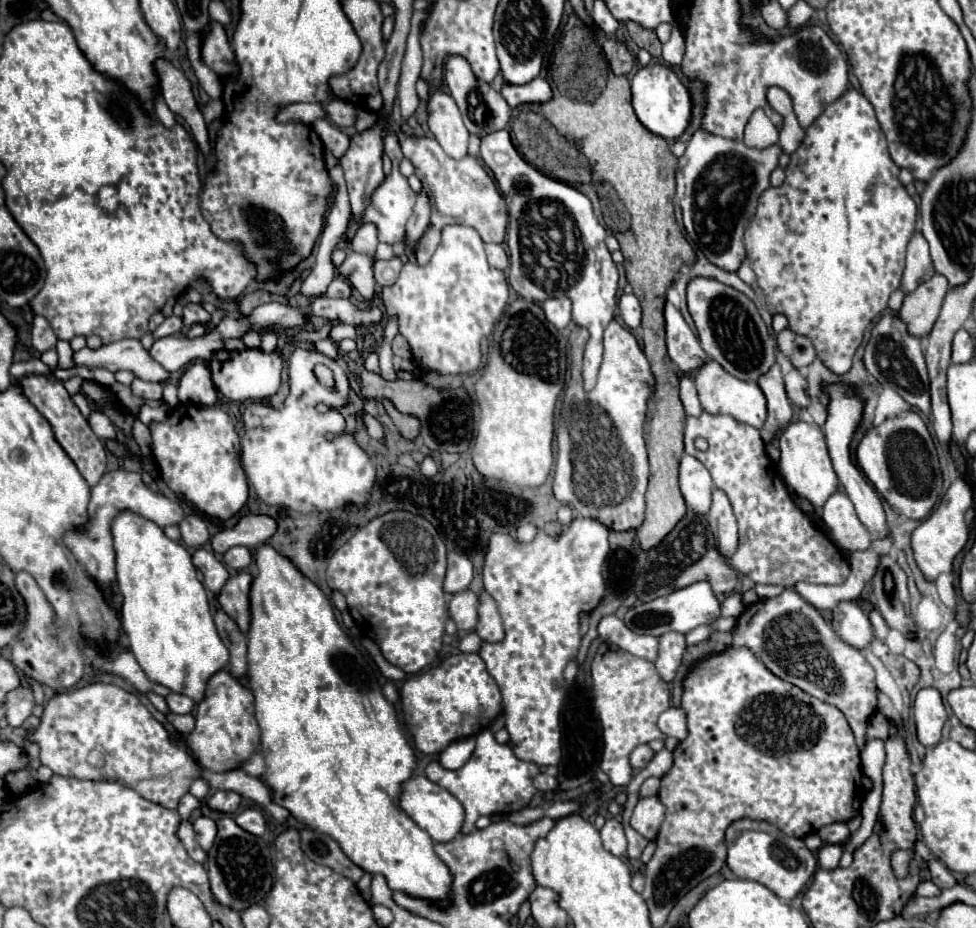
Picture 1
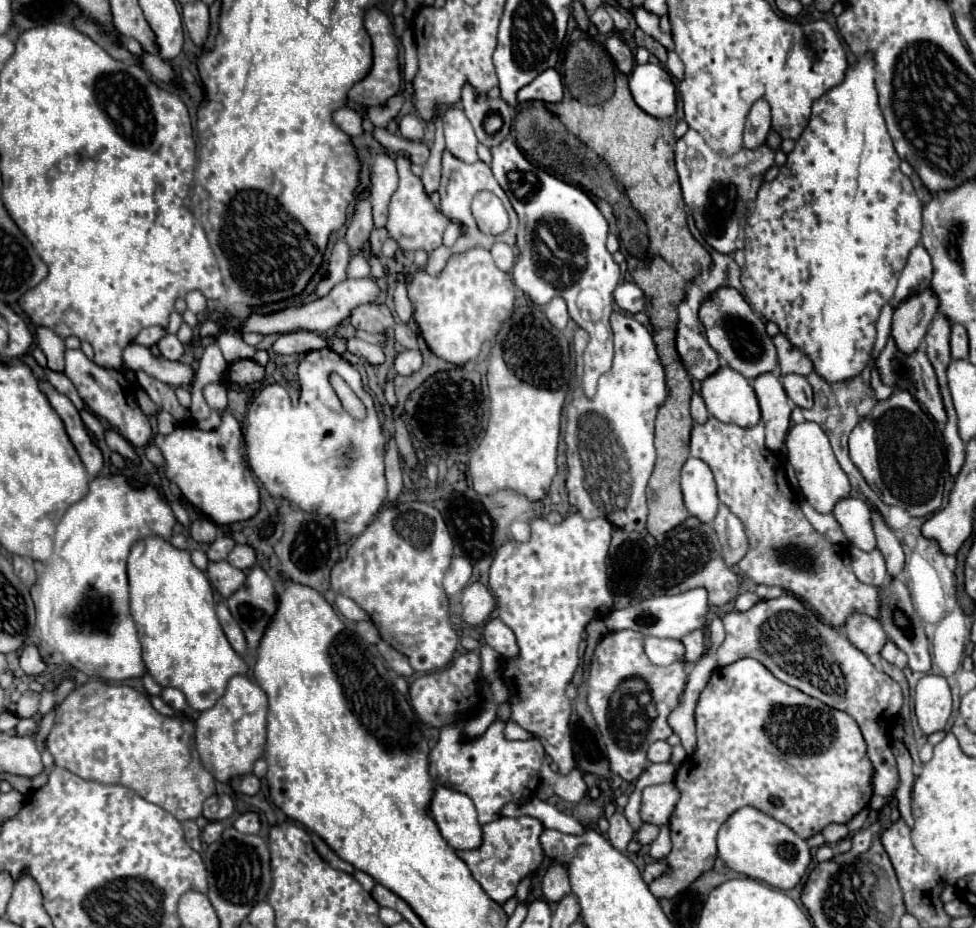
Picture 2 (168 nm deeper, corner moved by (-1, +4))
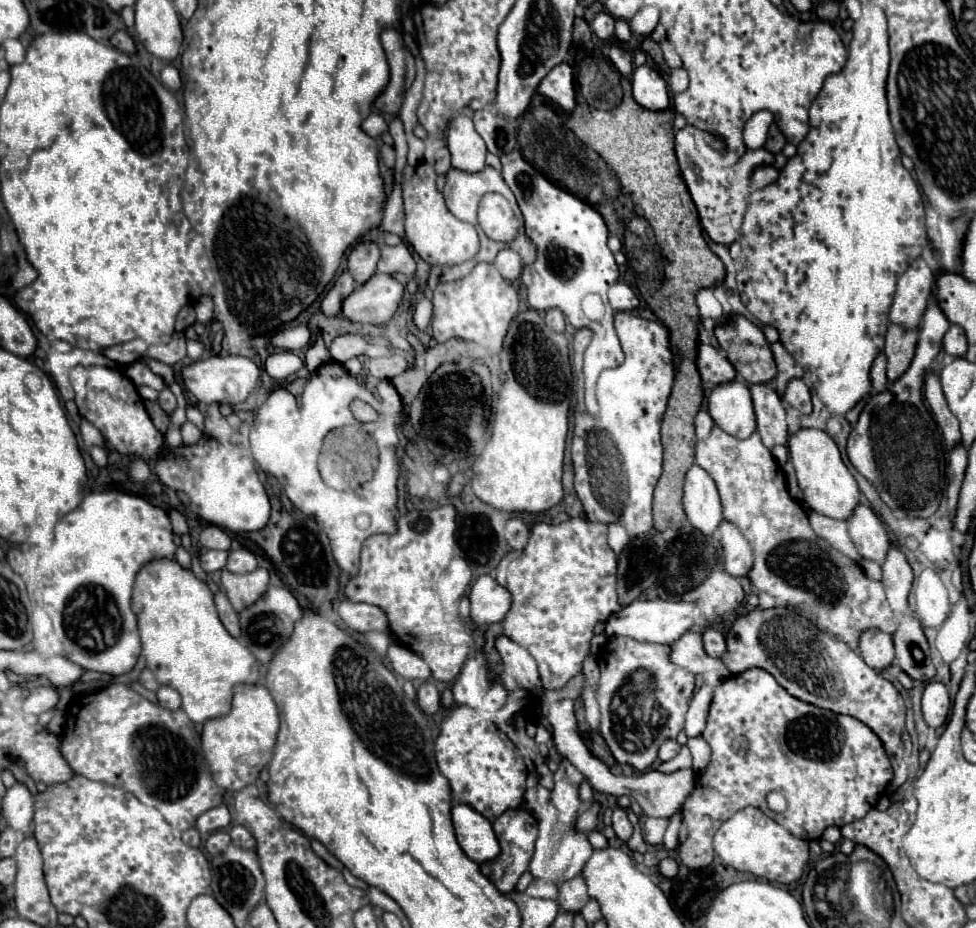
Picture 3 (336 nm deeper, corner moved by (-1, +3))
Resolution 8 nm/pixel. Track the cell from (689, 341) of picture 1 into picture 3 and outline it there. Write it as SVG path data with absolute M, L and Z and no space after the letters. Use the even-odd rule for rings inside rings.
M701 344L697 354L697 368L705 382L711 384L725 384L735 378L733 364L727 360L727 356L721 350L715 350L713 346Z

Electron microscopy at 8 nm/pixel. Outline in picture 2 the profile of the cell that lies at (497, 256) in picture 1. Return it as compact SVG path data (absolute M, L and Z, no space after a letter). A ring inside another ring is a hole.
M497 241L493 247L491 247L491 255L493 255L493 261L495 265L501 269L501 271L511 271L513 269L513 263L515 263L515 253L509 245Z

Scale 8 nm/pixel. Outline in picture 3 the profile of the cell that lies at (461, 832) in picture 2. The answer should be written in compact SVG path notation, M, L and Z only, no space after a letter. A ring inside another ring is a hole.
M467 804L453 806L451 816L453 816L457 840L463 848L463 852L471 860L475 860L477 864L483 864L483 862L489 862L495 856L499 856L501 848L499 848L493 828L491 828L491 822L487 818L483 818L479 812L475 812Z

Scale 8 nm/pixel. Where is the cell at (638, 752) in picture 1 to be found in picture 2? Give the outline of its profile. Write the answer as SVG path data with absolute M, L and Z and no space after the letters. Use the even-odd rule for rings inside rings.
M655 741L647 749L647 759L651 763L663 763L669 761L669 757L671 757L671 745L667 741Z

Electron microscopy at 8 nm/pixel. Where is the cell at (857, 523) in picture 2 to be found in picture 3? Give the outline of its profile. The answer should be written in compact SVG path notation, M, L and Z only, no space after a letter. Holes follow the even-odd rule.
M859 504L853 516L847 520L847 524L849 524L849 536L857 546L857 552L863 558L883 564L885 554L889 552L891 540L887 536L887 530L881 518L869 506Z

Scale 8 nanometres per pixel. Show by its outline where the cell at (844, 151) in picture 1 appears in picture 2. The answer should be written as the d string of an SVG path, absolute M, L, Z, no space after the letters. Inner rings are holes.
M869 55L861 57L845 75L843 83L833 87L831 91L827 91L823 97L819 97L813 103L813 113L811 113L811 121L809 121L809 133L803 133L797 141L795 141L795 149L787 155L787 163L781 167L779 175L773 181L765 181L762 183L758 193L757 201L755 201L755 209L747 219L745 225L745 269L741 275L741 283L745 287L745 297L749 301L749 305L753 307L753 311L761 313L767 321L775 321L781 329L781 333L785 333L789 337L789 341L799 347L811 361L815 371L829 383L835 381L845 381L855 377L857 373L863 371L863 367L867 365L871 351L873 351L873 343L875 343L875 323L879 319L881 307L885 303L889 303L889 299L895 293L897 287L897 279L905 267L907 255L909 251L921 241L921 211L923 211L923 203L919 201L919 197L915 195L915 189L909 181L909 177L905 177L899 171L899 155L893 149L891 137L887 133L885 127L885 119L883 113L879 109L877 103L877 91L875 91L875 83L873 83L873 61Z

